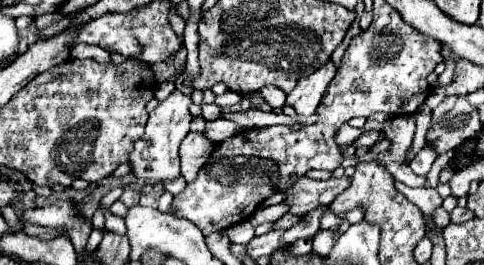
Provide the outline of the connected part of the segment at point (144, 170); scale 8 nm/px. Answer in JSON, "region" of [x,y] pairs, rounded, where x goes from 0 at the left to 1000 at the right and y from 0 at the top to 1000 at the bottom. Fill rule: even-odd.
{"region":[[[360,340],[343,377],[335,377],[306,445],[302,491],[285,536],[277,536],[277,566],[264,589],[269,642],[281,672],[302,672],[314,687],[331,679],[355,679],[372,664],[372,589],[368,589],[368,551],[376,521],[393,491],[393,453],[397,430],[388,423],[388,400],[397,392],[393,362],[376,355],[372,340]]]}

